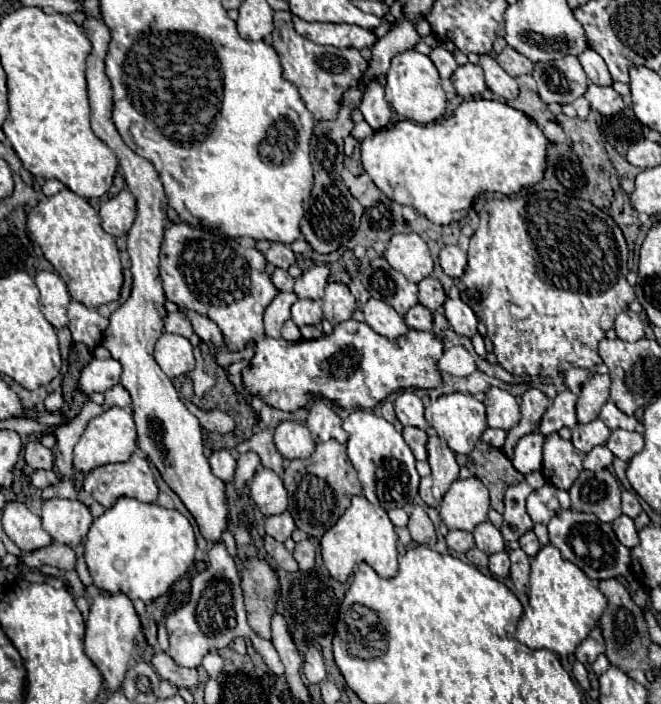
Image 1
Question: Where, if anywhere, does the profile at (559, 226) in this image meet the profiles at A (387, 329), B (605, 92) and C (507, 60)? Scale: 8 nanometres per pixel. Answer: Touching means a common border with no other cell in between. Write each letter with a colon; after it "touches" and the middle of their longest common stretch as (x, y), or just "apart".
A: apart
B: apart
C: apart

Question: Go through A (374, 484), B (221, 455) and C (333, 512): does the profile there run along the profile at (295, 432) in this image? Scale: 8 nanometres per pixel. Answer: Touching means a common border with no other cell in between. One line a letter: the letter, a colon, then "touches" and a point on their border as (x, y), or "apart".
A: apart
B: apart
C: touches (304, 457)

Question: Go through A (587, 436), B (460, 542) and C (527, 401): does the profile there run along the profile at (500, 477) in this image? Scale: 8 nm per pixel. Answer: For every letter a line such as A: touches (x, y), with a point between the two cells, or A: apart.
A: apart
B: apart
C: touches (505, 454)

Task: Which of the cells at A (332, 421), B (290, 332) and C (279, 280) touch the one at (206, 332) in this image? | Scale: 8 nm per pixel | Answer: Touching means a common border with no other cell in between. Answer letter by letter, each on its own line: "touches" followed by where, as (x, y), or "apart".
A: apart
B: apart
C: apart

